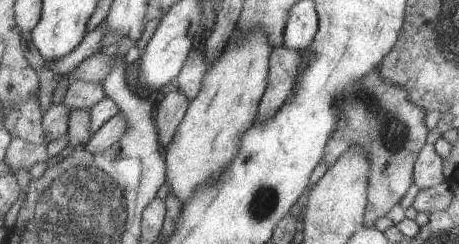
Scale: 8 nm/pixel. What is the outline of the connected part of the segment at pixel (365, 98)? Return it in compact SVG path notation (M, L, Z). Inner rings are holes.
M380 70L363 76L359 82L351 84L337 98L337 106L341 108L339 126L327 143L323 161L328 169L351 149L361 146L367 150L371 160L368 191L369 204L366 212L365 226L375 228L375 221L389 214L393 206L397 206L407 190L415 184L415 163L423 147L427 144L429 128L425 124L426 110L411 102L410 94L405 88L389 84L381 78Z

